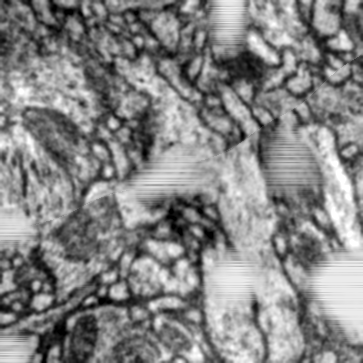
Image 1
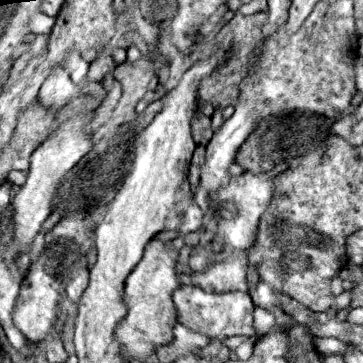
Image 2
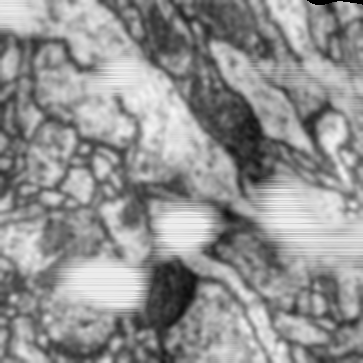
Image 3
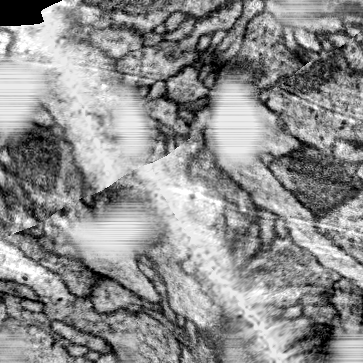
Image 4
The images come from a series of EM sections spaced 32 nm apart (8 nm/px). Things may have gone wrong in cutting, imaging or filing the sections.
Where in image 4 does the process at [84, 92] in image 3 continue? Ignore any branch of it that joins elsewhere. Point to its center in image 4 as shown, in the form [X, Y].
[97, 85]

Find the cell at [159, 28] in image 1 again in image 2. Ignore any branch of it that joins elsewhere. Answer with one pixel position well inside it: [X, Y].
[195, 5]

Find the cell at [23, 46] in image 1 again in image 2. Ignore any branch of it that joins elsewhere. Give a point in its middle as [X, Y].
[314, 71]

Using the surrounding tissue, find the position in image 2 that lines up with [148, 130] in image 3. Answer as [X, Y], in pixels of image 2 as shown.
[150, 226]

